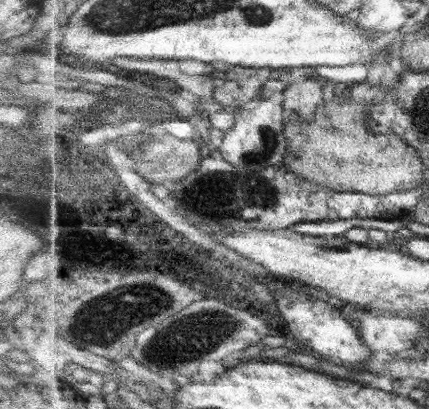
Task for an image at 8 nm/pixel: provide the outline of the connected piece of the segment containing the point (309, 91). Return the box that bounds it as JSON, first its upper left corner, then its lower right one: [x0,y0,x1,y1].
[281,78,323,120]

